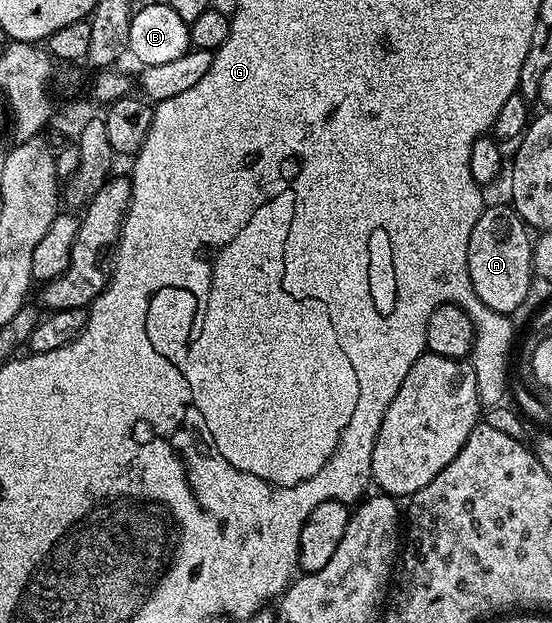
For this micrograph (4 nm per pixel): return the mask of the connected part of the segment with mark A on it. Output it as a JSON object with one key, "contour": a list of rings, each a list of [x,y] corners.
{"contour":[[[510,203],[484,207],[473,234],[469,234],[469,278],[477,298],[498,312],[515,314],[531,292],[533,277],[533,236]]]}

